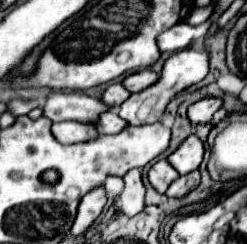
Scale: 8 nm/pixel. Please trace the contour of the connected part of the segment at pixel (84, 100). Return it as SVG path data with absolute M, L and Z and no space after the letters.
M51 92L43 108L43 116L51 122L73 120L81 124L97 124L99 116L107 110L111 110L107 104L83 92Z

